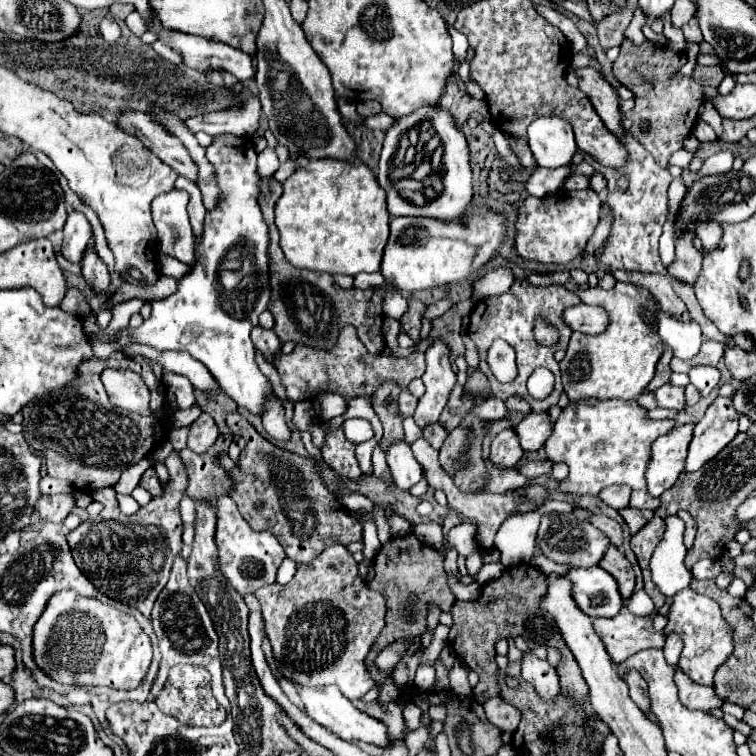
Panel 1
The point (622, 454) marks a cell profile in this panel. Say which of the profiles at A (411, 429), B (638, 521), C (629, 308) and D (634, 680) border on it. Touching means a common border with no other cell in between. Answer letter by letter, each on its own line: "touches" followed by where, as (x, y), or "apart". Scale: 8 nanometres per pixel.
A: apart
B: touches (641, 508)
C: touches (603, 400)
D: apart

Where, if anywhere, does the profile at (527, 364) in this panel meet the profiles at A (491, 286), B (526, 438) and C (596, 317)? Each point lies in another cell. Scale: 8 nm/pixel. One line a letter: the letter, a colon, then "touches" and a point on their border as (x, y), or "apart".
A: touches (510, 287)
B: touches (539, 413)
C: touches (562, 319)

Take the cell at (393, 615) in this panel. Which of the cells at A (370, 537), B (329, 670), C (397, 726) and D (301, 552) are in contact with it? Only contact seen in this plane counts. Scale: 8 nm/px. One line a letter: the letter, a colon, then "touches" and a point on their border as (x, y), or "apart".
A: touches (378, 553)
B: touches (379, 632)
C: touches (385, 701)
D: apart

